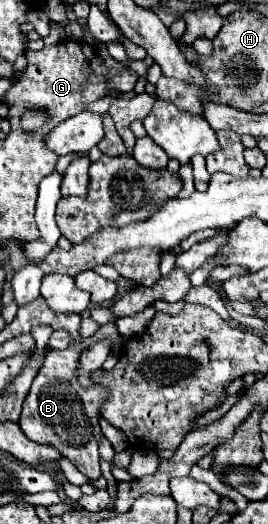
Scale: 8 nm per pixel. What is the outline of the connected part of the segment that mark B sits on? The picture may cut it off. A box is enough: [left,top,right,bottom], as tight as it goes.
[19,321,121,481]

